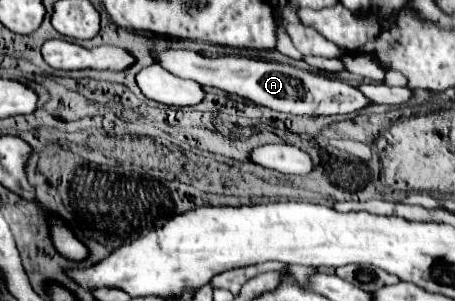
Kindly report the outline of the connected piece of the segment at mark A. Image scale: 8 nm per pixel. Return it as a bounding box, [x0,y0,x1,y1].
[155,50,373,116]

